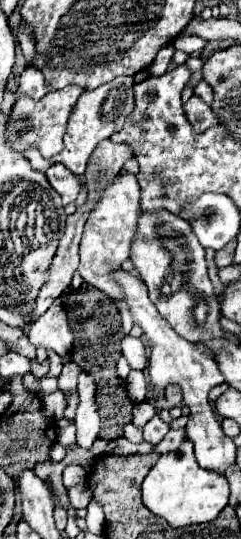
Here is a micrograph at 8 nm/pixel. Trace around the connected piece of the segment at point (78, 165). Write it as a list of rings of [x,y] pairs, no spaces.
[[[118,76],[110,84],[102,84],[96,90],[85,91],[78,99],[72,114],[70,114],[62,152],[52,156],[50,160],[46,160],[46,158],[42,158],[38,148],[36,150],[28,148],[26,158],[28,158],[28,162],[32,162],[32,168],[38,170],[38,172],[46,172],[52,164],[64,164],[70,172],[74,172],[76,176],[82,176],[84,170],[86,170],[88,158],[94,152],[94,148],[98,146],[98,142],[110,138],[114,132],[122,130],[124,120],[134,110],[132,86],[134,86],[134,80],[130,76]]]

